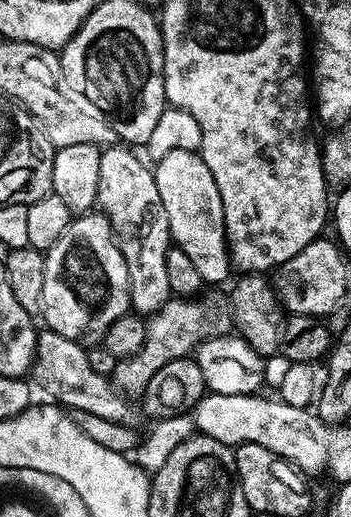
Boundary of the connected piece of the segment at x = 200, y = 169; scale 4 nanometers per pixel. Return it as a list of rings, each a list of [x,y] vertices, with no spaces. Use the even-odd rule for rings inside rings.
[[[187,149],[167,153],[167,157],[156,160],[152,168],[155,185],[159,185],[159,198],[163,200],[163,209],[167,209],[169,221],[169,237],[175,241],[175,246],[183,249],[187,257],[199,272],[202,284],[221,285],[231,272],[229,253],[225,242],[225,218],[223,217],[223,197],[219,197],[219,185],[215,185],[215,177],[211,177],[211,169],[203,161],[203,157],[195,151]]]

